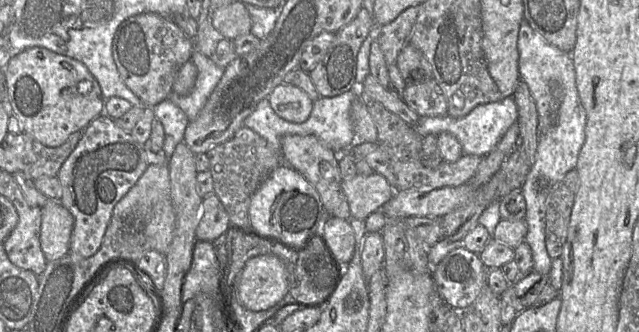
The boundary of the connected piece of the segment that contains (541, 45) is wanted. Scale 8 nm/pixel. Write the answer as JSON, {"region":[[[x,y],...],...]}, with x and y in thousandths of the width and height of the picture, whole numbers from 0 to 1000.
{"region":[[[822,57],[812,90],[811,154],[814,232],[826,256],[839,313],[844,398],[844,437],[837,470],[837,488],[815,566],[823,608],[823,648],[820,660],[826,684],[820,723],[833,756],[834,816],[858,831],[864,780],[859,774],[853,744],[854,605],[861,578],[886,524],[901,509],[906,461],[917,422],[919,352],[903,268],[900,199],[894,160],[884,160],[859,133]]]}

